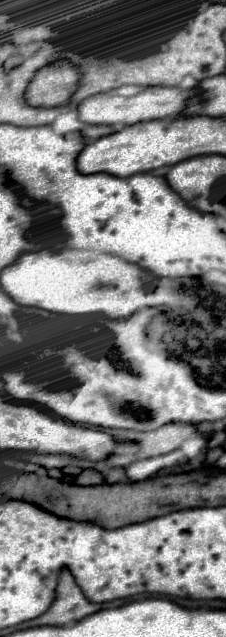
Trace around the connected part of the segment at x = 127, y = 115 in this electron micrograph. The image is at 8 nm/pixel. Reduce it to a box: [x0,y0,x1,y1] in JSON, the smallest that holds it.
[78,86,196,126]

